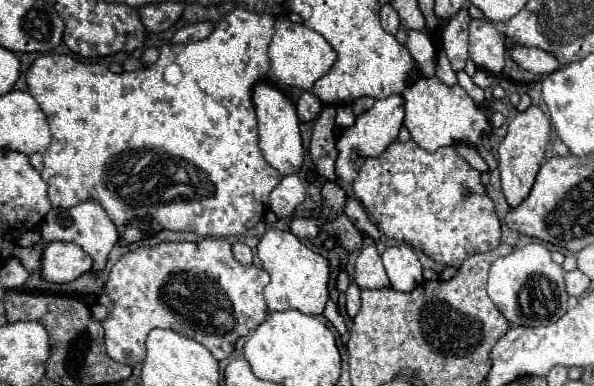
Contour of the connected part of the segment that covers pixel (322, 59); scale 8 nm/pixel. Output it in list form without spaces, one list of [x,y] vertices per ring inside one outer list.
[[[281,16],[275,20],[275,36],[269,44],[269,60],[273,79],[279,84],[311,90],[313,84],[329,72],[337,60],[337,54],[321,34],[303,24],[293,24],[289,18]]]

